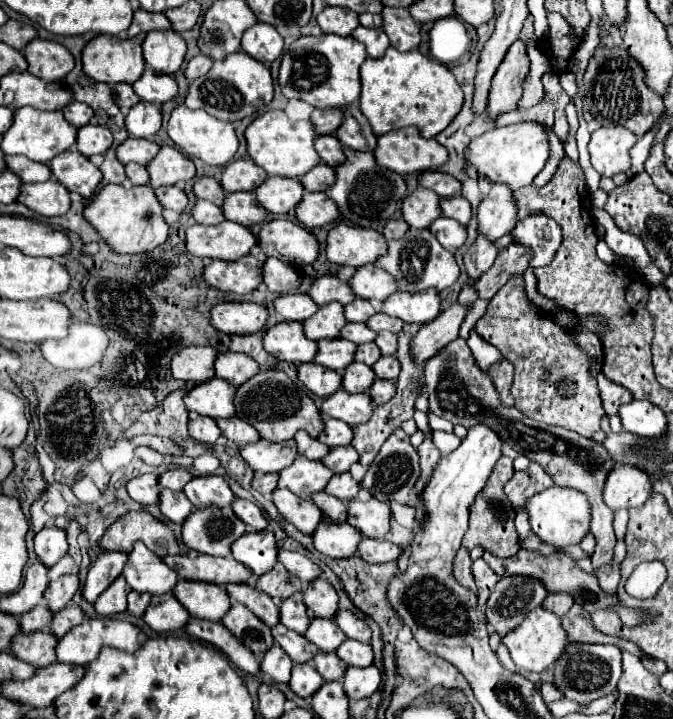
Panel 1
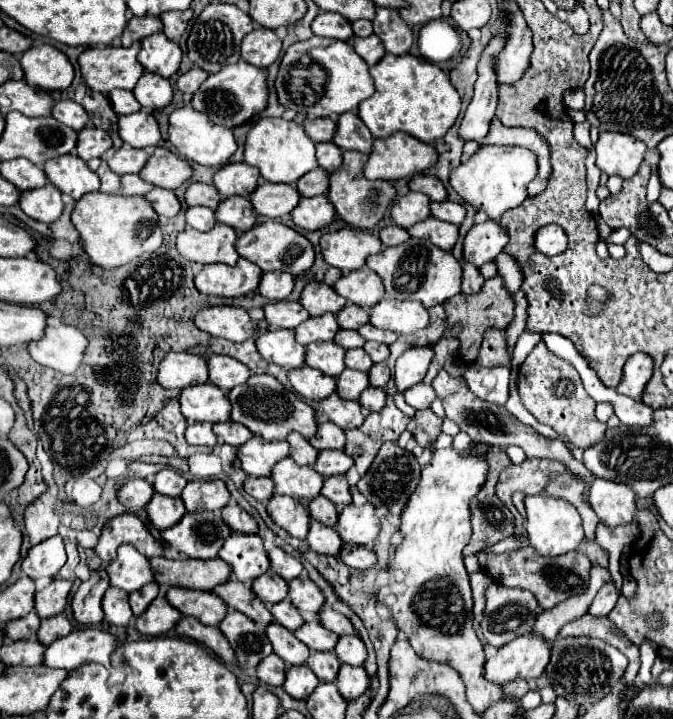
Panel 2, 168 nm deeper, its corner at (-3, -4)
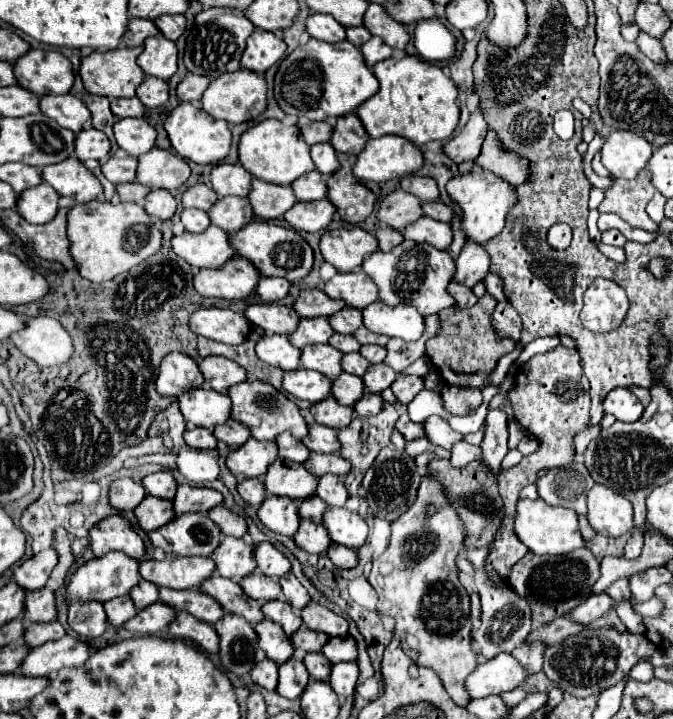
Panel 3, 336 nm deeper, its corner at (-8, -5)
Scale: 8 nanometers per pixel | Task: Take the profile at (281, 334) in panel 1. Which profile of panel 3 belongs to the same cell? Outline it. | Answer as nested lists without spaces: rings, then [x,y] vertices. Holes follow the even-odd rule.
[[[266,334],[256,344],[256,354],[262,362],[278,366],[284,372],[300,368],[300,350],[294,348],[284,334]]]

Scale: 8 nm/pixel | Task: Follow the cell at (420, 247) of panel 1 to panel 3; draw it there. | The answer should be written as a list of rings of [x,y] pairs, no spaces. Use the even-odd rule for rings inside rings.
[[[404,240],[390,252],[378,252],[378,250],[372,252],[364,260],[362,268],[378,284],[380,300],[390,306],[412,304],[420,310],[422,316],[428,316],[454,304],[446,288],[452,282],[452,272],[456,270],[456,264],[446,250],[436,250],[430,244]]]

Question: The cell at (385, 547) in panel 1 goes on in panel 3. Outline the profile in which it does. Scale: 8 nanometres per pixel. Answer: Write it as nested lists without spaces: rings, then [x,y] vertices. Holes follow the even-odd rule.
[[[332,544],[328,548],[328,558],[342,570],[358,566],[358,552],[352,548],[344,548],[342,544]]]

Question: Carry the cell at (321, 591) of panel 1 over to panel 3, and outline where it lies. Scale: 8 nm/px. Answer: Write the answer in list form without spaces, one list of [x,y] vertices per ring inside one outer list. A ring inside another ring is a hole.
[[[294,574],[282,576],[280,578],[280,586],[282,586],[282,594],[286,596],[286,600],[292,604],[294,610],[300,610],[304,606],[310,604],[310,594],[306,592],[306,588],[296,580]]]

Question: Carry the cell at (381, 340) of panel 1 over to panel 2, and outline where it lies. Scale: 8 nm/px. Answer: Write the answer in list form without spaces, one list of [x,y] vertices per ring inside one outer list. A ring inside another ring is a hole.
[[[367,341],[363,345],[363,349],[369,353],[369,357],[373,359],[373,363],[379,363],[379,361],[385,361],[389,357],[389,347],[383,345],[383,343],[375,343],[375,341]]]

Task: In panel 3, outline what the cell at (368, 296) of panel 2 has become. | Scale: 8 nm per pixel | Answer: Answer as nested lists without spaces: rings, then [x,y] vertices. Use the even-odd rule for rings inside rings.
[[[350,272],[350,274],[336,274],[330,278],[324,288],[328,296],[344,300],[352,308],[366,308],[368,304],[378,300],[376,284],[372,284],[372,278],[368,274],[360,272]]]

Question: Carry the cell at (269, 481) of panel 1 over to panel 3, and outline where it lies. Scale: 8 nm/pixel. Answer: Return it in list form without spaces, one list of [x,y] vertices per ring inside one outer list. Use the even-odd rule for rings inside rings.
[[[248,478],[248,480],[242,480],[238,484],[238,492],[240,496],[252,504],[252,506],[260,506],[266,498],[266,490],[264,490],[264,484],[260,478]]]

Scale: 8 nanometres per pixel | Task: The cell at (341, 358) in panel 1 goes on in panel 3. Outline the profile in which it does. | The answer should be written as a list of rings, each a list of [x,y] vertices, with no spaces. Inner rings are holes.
[[[330,344],[306,346],[306,348],[302,348],[302,358],[300,358],[304,368],[322,372],[330,380],[336,380],[342,374],[340,360],[342,360],[342,352],[332,348]]]

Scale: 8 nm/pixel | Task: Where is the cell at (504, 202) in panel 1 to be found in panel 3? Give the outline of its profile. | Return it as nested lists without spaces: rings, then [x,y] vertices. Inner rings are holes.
[[[468,240],[456,260],[454,280],[472,288],[478,280],[482,280],[488,274],[488,270],[490,270],[490,260],[484,244]]]

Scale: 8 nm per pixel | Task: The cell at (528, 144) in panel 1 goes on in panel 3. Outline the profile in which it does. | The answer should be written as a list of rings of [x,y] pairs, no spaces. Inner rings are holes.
[[[474,168],[468,174],[454,176],[446,184],[446,190],[448,190],[450,198],[454,202],[458,202],[462,212],[464,212],[462,228],[464,228],[468,240],[476,240],[476,242],[482,242],[482,244],[502,232],[502,228],[506,224],[508,210],[514,208],[516,200],[518,200],[514,184],[510,184],[502,176],[496,176],[496,174],[492,174],[488,170],[482,170],[482,168]]]

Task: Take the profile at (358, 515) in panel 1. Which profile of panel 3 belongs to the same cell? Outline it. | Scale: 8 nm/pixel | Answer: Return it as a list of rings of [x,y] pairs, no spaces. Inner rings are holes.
[[[328,508],[324,514],[324,528],[328,530],[332,542],[344,544],[354,550],[358,550],[368,536],[366,520],[346,508]]]

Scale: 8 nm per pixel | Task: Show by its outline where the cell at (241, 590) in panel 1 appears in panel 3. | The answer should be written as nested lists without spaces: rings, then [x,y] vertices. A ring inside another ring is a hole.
[[[214,574],[212,578],[208,578],[206,584],[200,586],[200,590],[208,592],[214,600],[218,600],[226,612],[244,616],[252,626],[260,624],[260,620],[264,618],[262,604],[248,598],[236,582],[222,578],[220,574]]]

